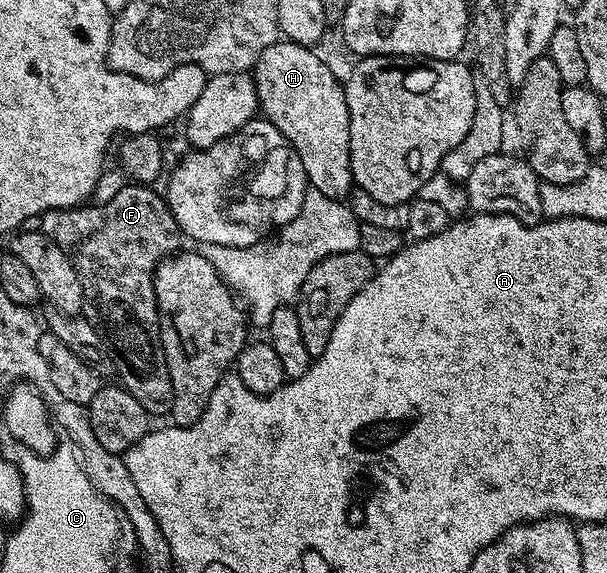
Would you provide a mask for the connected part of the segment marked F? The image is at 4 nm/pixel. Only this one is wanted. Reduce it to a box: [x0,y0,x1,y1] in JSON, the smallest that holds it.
[40,184,184,416]

